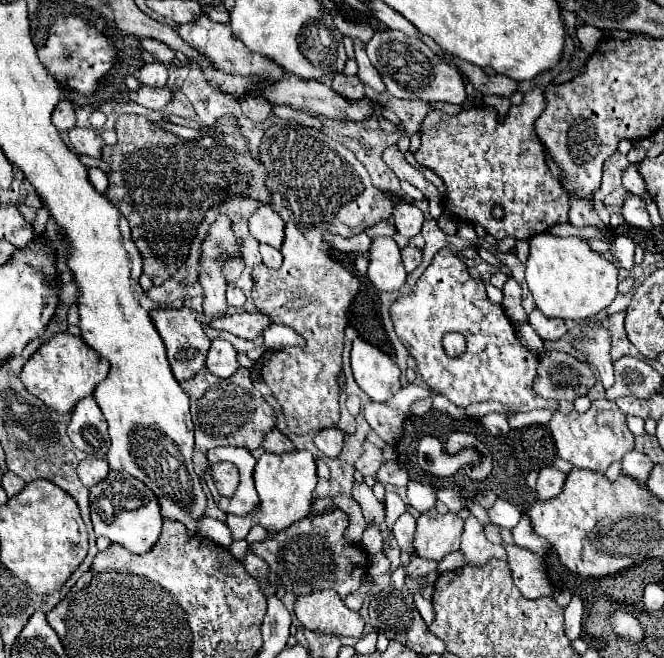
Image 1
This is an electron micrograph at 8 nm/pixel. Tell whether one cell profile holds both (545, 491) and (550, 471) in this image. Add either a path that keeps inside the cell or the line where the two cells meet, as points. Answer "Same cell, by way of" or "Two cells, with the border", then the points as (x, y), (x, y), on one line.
Same cell, by way of (545, 489)

